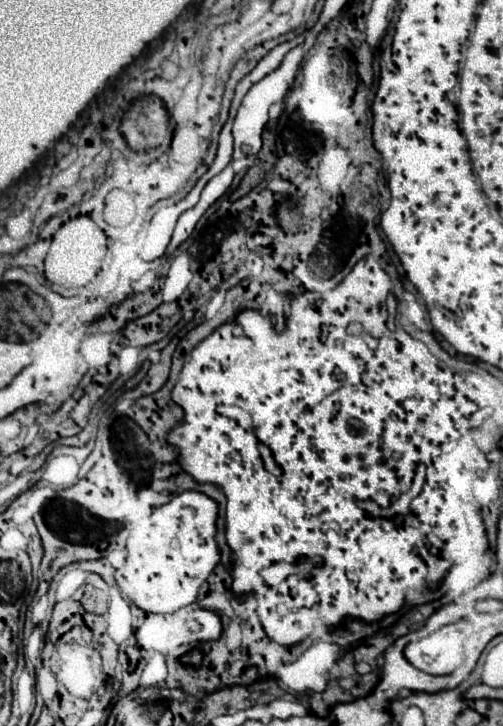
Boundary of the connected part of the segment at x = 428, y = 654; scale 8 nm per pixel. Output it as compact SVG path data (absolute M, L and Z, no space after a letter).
M441 628L405 646L405 658L427 674L451 674L463 662L465 638L441 638Z

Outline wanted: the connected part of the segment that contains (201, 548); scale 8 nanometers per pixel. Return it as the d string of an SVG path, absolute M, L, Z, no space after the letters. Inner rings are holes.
M185 490L177 494L171 502L159 506L141 526L137 526L131 532L127 540L127 550L129 550L127 562L121 570L115 572L115 580L123 590L123 594L141 610L157 612L157 614L169 614L183 606L193 604L201 584L207 580L207 576L221 560L221 552L215 540L217 514L219 514L219 504L197 490Z

